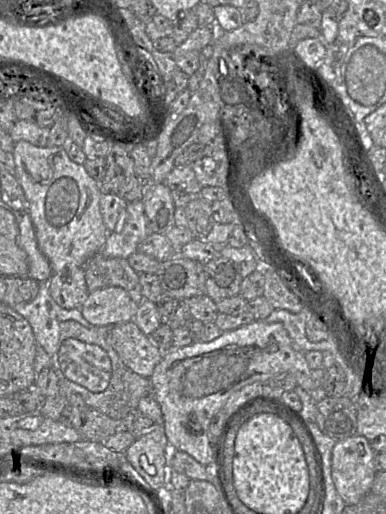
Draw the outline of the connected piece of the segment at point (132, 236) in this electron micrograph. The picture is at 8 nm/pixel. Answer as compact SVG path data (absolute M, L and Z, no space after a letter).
M143 201L126 202L125 225L120 233L110 232L100 251L108 258L124 258L137 251L138 245L149 235Z

